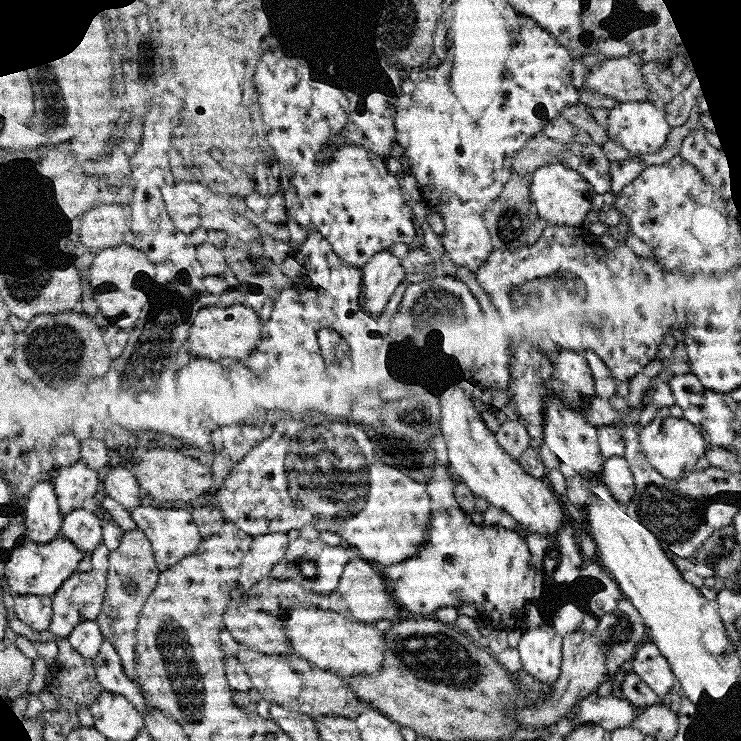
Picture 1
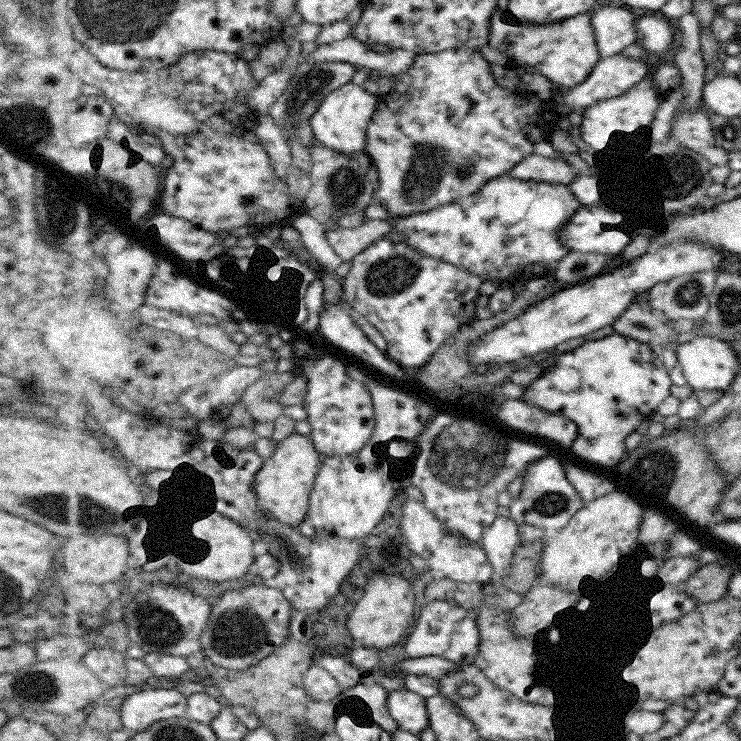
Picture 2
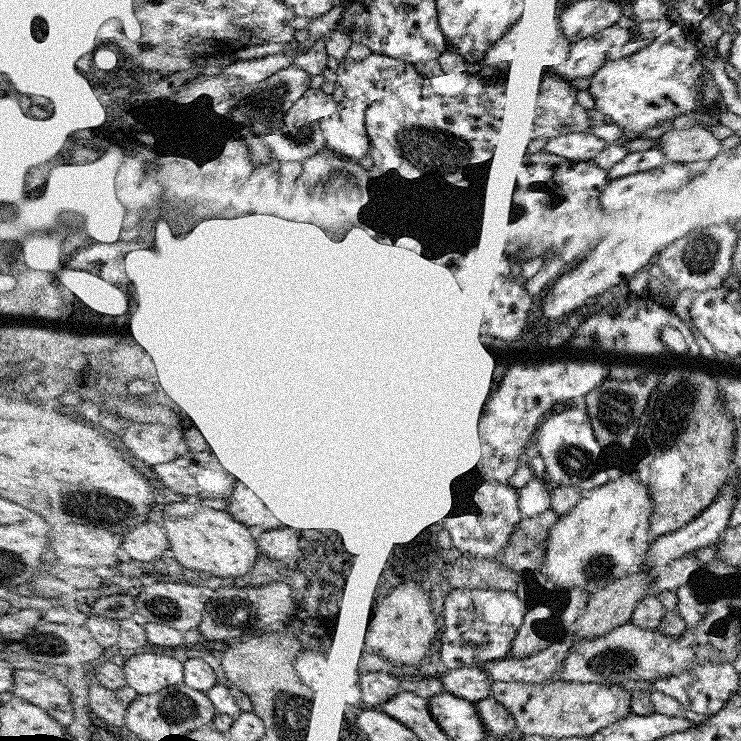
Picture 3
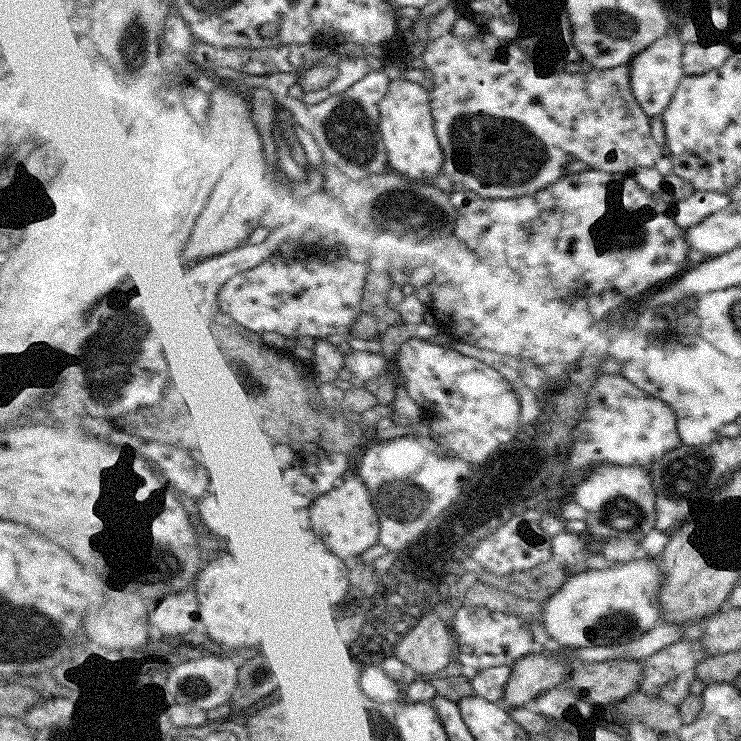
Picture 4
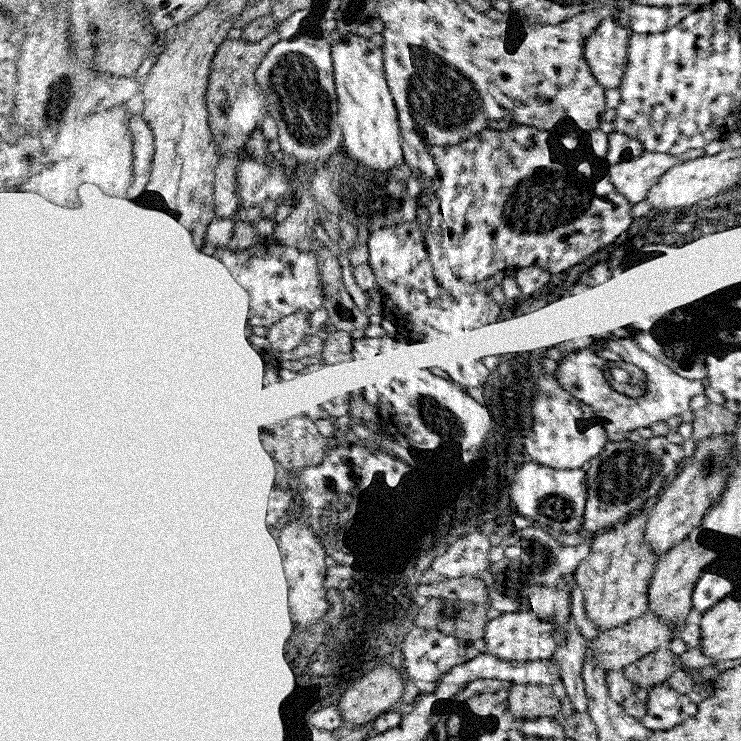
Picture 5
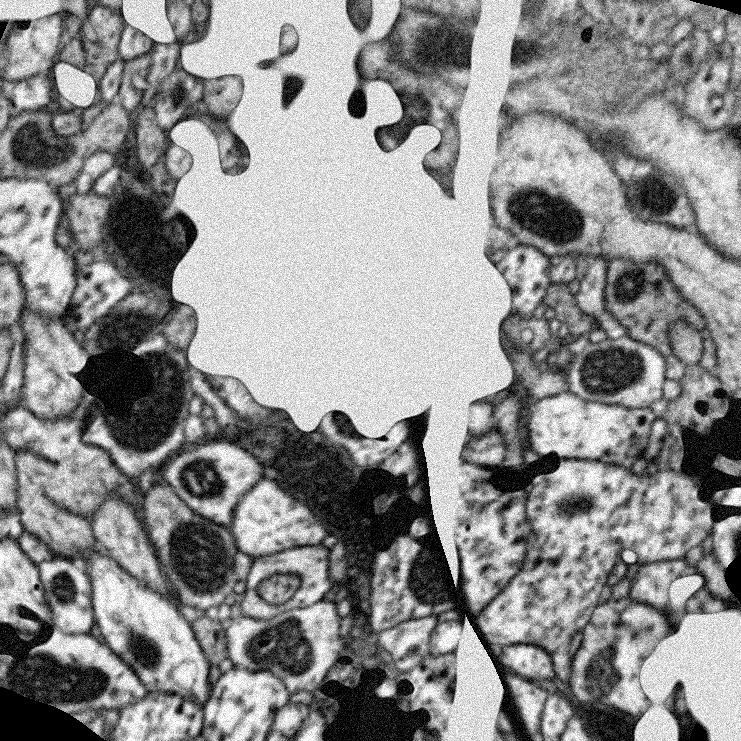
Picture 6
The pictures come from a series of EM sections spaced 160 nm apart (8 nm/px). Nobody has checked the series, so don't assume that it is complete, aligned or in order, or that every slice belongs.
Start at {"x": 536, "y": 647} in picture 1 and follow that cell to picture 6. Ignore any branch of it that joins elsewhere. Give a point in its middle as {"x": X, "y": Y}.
{"x": 239, "y": 712}

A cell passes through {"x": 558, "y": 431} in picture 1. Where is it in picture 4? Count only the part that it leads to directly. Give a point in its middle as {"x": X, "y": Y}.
{"x": 722, "y": 232}

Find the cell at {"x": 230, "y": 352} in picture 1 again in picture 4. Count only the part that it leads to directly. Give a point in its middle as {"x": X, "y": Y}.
{"x": 349, "y": 521}

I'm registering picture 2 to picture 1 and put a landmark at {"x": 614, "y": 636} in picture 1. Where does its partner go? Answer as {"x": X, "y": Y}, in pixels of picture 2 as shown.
{"x": 726, "y": 290}

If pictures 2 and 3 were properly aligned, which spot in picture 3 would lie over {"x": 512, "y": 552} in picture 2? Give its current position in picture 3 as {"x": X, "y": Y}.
{"x": 542, "y": 525}

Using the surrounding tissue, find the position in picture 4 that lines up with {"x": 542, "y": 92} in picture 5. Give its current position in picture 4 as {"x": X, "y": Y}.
{"x": 595, "y": 135}

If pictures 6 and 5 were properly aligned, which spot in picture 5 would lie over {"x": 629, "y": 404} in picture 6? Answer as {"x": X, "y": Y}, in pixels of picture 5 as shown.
{"x": 329, "y": 70}

